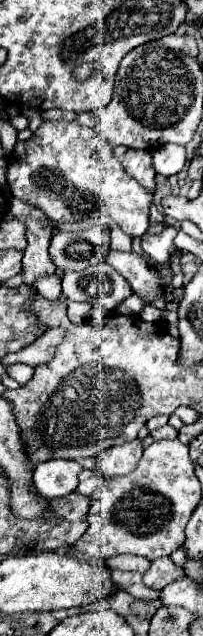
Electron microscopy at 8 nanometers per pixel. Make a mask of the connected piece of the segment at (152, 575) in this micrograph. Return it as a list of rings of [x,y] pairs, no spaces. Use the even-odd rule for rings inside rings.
[[[160,557],[156,561],[152,561],[150,569],[144,573],[144,585],[150,587],[150,589],[156,589],[160,591],[162,587],[166,587],[168,583],[172,583],[176,577],[182,577],[184,575],[184,569],[182,567],[176,567],[170,557]]]

